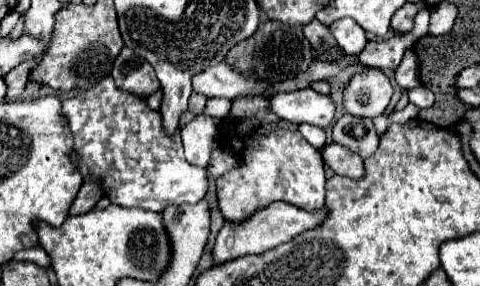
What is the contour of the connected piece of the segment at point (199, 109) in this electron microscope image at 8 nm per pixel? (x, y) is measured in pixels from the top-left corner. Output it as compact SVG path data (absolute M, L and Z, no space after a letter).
M193 92L189 99L188 108L191 112L195 112L195 114L203 114L203 108L205 108L206 101L207 98L202 94Z

